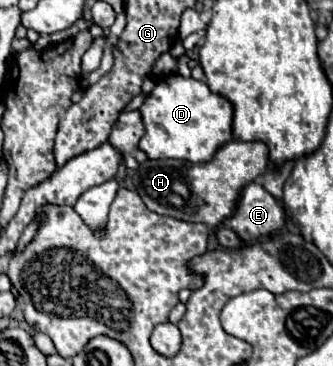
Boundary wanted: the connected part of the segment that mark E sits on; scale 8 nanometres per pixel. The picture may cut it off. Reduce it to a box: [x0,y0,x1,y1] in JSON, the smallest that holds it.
[225,183,287,243]

